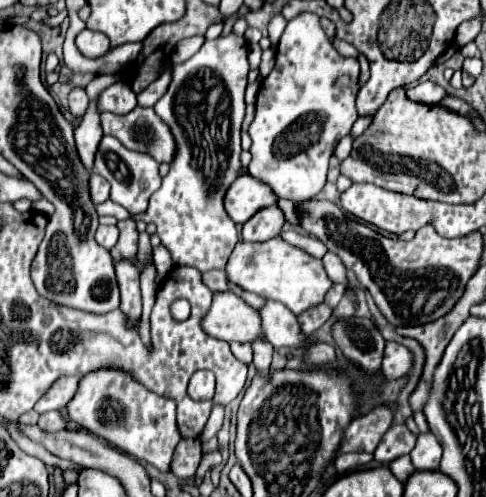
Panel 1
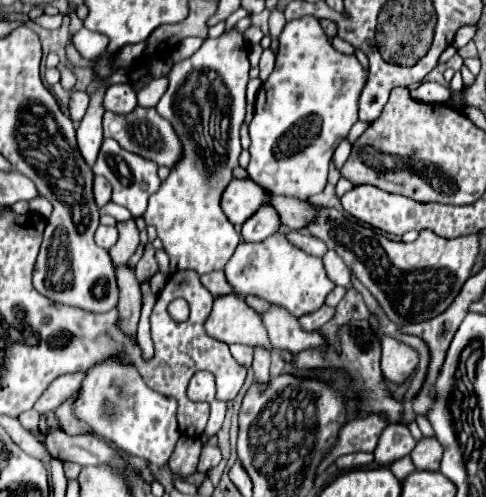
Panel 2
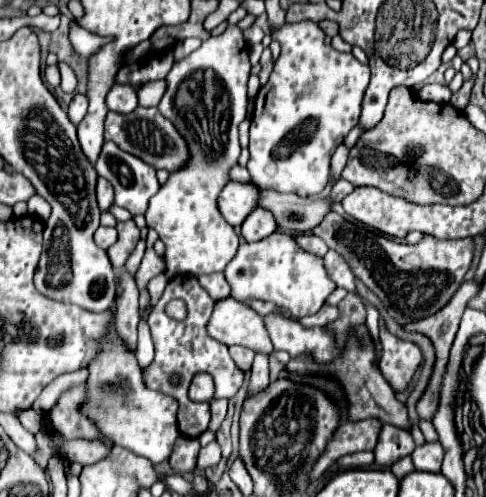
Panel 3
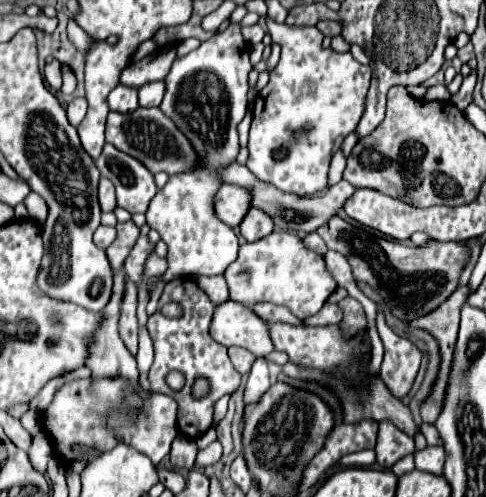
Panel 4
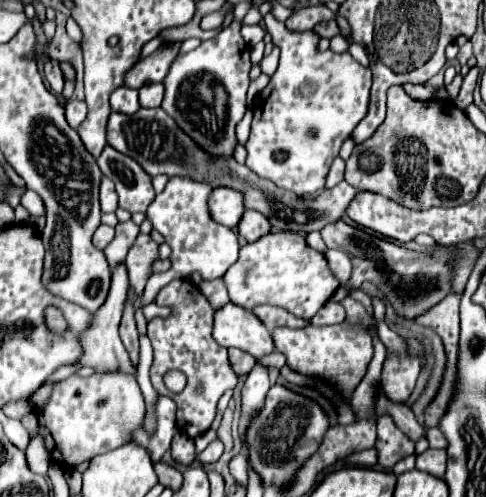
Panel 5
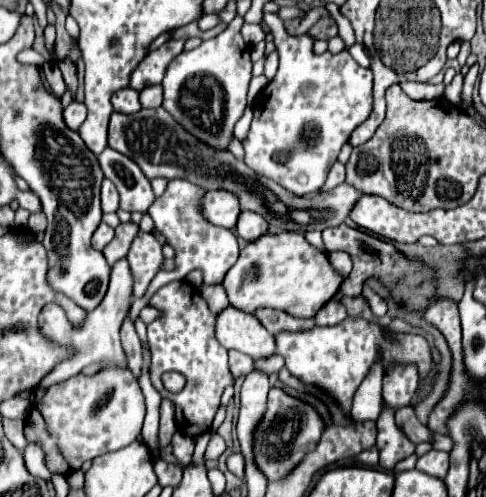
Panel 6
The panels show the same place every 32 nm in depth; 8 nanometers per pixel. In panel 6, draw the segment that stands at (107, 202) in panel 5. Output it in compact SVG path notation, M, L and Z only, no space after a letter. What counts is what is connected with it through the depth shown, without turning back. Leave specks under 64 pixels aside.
M104 178L102 182L102 212L116 212L118 210L118 196L116 196L116 186Z

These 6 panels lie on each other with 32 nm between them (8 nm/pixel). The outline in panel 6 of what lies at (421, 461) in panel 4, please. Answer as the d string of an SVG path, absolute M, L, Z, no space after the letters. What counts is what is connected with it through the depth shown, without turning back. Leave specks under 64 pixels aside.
M430 450L426 452L424 456L418 458L416 462L416 468L420 472L426 472L430 476L436 476L436 478L444 478L446 472L448 472L448 452L442 452L442 450Z

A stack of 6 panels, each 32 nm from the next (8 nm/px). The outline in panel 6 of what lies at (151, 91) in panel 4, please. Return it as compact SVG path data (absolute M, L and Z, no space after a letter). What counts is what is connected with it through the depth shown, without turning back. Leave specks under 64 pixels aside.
M160 84L146 86L140 92L140 104L142 108L158 108L162 104L162 86Z

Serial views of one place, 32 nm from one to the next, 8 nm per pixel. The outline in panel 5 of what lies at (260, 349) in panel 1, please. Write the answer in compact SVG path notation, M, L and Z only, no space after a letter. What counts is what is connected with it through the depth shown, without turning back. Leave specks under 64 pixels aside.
M256 362L256 366L248 374L248 378L244 382L244 388L242 388L242 418L240 418L242 440L244 440L244 432L246 432L248 420L262 408L268 388L270 388L268 368L264 364Z

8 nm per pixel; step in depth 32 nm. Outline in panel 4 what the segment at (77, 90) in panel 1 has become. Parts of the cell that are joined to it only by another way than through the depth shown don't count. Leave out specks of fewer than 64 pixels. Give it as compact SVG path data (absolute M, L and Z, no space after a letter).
M74 98L74 100L68 104L66 112L68 112L68 120L70 120L72 126L78 126L78 124L84 120L86 108L88 108L86 98Z

